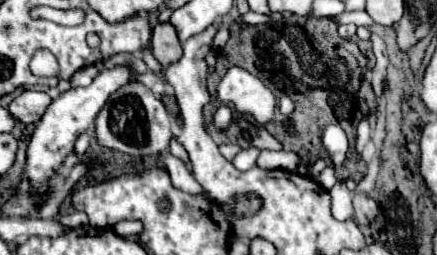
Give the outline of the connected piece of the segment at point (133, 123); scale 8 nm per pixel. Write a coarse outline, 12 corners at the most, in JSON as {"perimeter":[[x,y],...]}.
{"perimeter":[[138,80],[96,116],[102,146],[130,156],[168,150],[164,104]]}

